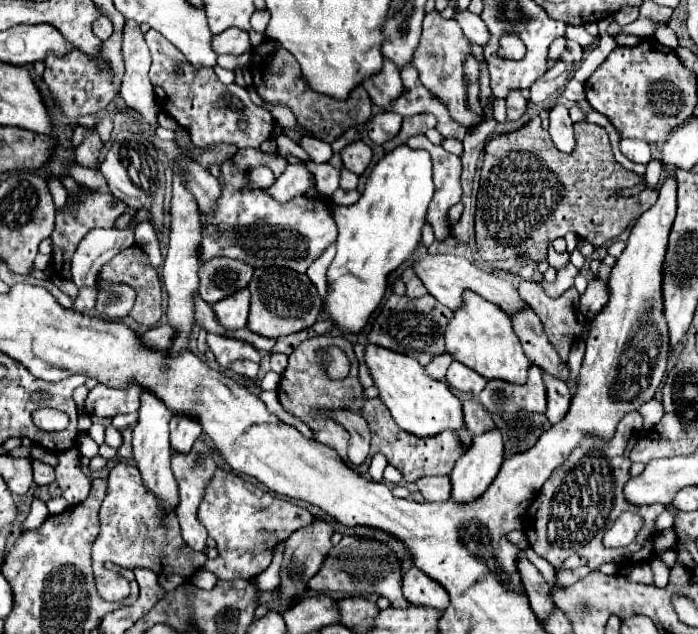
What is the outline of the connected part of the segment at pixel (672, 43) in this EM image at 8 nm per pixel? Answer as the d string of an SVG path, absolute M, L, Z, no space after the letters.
M664 27L664 29L658 29L658 31L654 33L654 39L656 39L658 43L662 43L662 45L668 45L668 47L672 47L672 49L676 49L676 47L678 47L678 39L676 39L674 31L672 31L672 29L668 29L668 27Z

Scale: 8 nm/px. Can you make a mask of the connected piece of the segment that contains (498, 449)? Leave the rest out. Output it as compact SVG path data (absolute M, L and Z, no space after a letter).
M498 429L488 431L472 439L466 455L456 461L450 481L452 493L450 501L466 505L484 495L504 461L504 443Z

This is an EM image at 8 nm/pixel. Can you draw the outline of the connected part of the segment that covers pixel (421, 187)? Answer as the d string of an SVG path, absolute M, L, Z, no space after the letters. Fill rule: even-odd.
M398 145L394 151L384 155L372 169L360 199L354 205L340 207L330 205L332 217L338 225L338 255L328 267L328 295L326 295L326 315L348 333L358 333L372 311L384 297L386 277L394 271L402 261L410 259L412 251L420 243L420 231L426 219L428 205L434 195L432 183L432 159L424 149L410 149L408 145Z

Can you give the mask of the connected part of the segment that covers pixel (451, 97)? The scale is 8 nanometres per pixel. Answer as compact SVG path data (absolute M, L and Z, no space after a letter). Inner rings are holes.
M432 11L432 13L428 13L424 17L422 39L420 39L420 45L414 51L414 57L412 57L410 65L418 69L422 85L448 107L450 117L456 123L460 123L462 127L472 129L472 127L482 123L484 115L474 113L468 107L468 93L466 93L468 81L466 81L466 75L464 75L464 63L466 63L468 55L472 55L472 45L464 37L458 21L454 17L452 19L444 19L438 11Z

